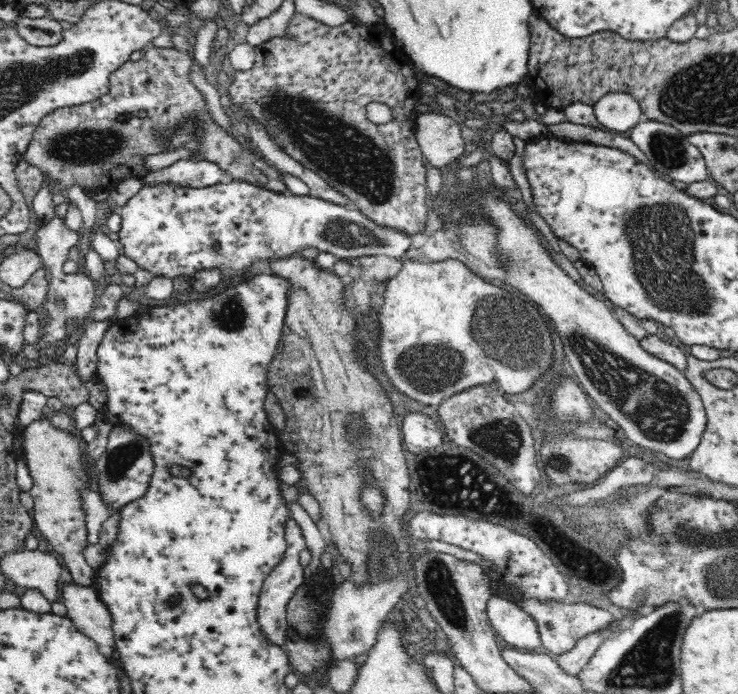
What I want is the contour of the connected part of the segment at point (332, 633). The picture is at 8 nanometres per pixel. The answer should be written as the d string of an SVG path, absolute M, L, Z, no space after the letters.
M399 574L396 578L382 580L378 585L356 585L352 581L342 581L334 589L323 630L330 639L336 660L354 658L357 654L367 652L375 641L380 623L408 589L406 584L406 579Z

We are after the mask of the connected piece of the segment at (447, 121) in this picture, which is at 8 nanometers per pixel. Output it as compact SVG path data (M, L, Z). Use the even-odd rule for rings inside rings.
M420 114L415 137L428 164L441 171L466 152L458 122L445 114Z

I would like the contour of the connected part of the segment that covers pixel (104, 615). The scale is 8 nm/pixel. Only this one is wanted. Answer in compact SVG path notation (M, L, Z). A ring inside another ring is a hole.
M74 581L64 582L60 586L60 594L68 617L76 628L91 638L103 655L110 657L112 647L116 648L111 629L113 624L108 609L98 598L95 589L91 585L84 586Z

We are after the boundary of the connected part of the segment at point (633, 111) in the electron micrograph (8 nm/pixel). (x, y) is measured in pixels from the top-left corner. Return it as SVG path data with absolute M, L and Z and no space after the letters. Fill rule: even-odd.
M628 93L605 94L592 107L600 124L608 131L618 134L629 131L644 119L640 105Z

